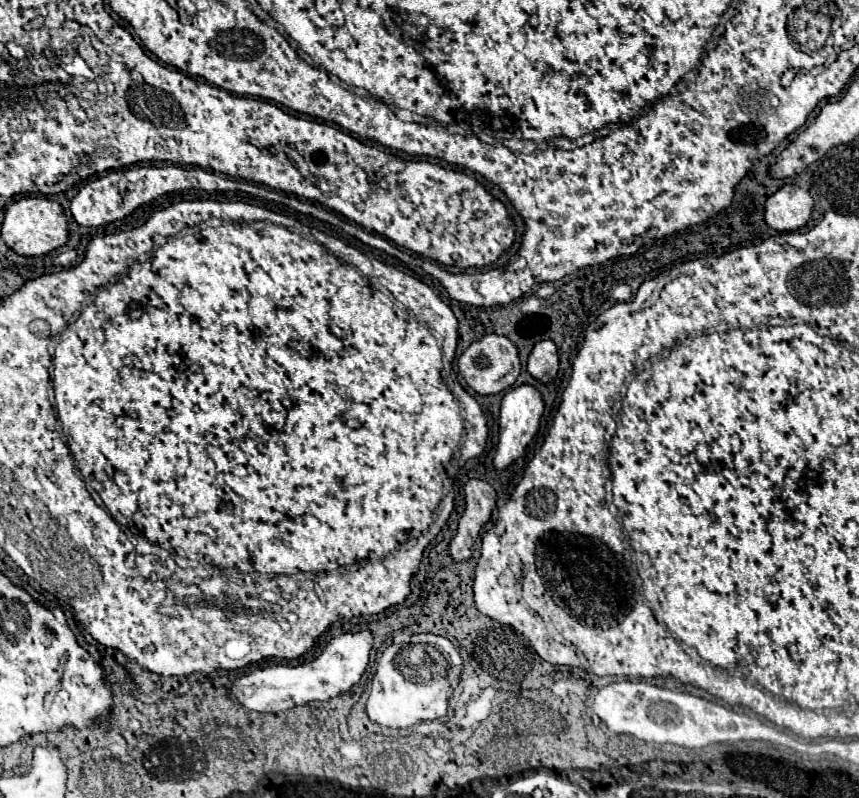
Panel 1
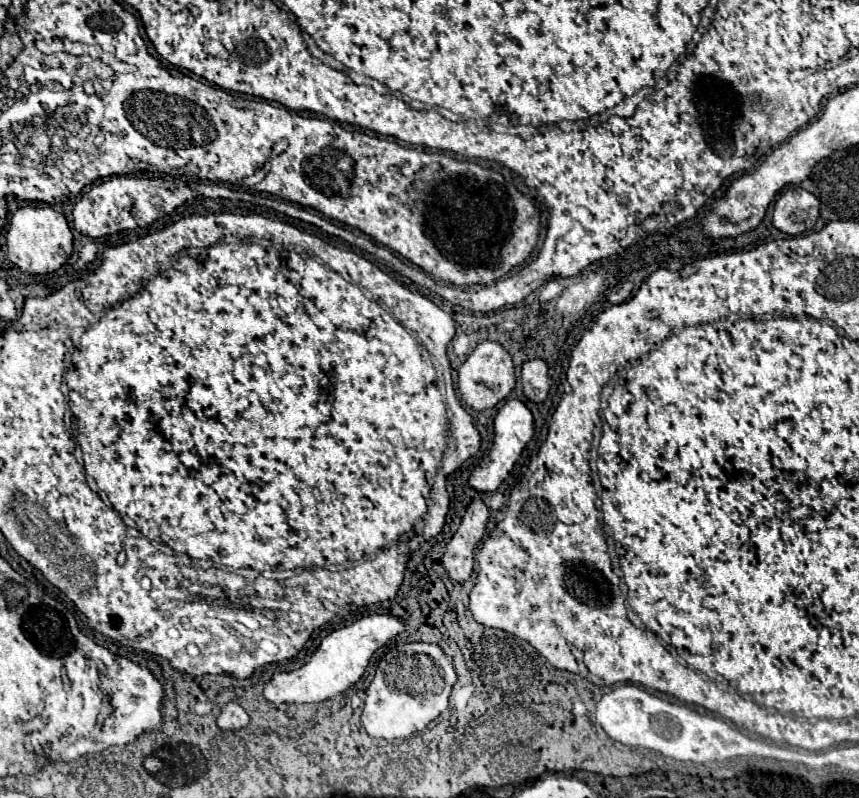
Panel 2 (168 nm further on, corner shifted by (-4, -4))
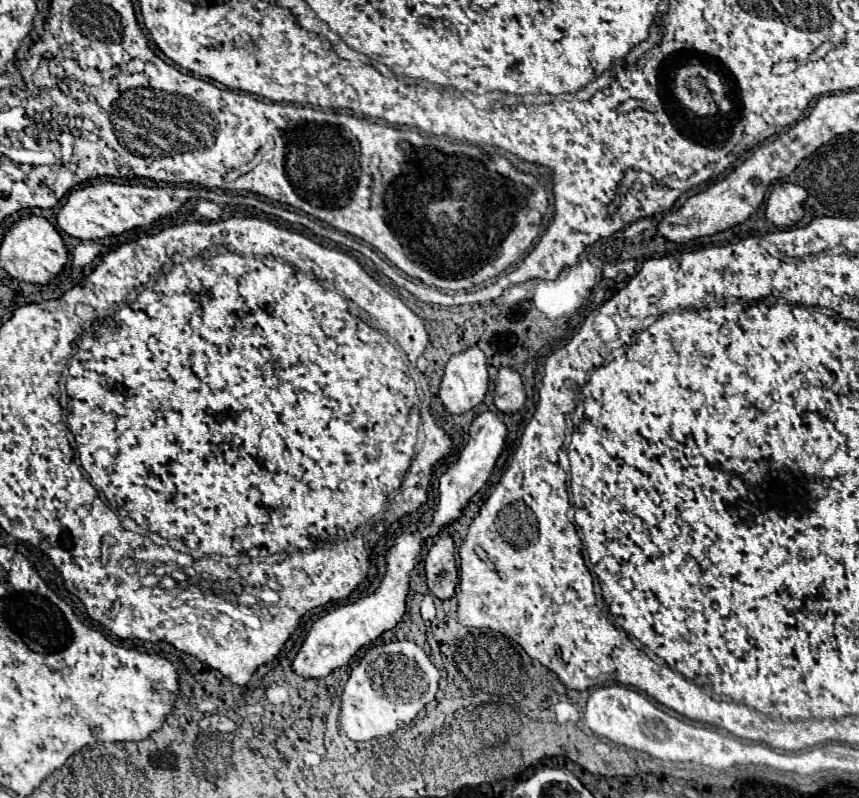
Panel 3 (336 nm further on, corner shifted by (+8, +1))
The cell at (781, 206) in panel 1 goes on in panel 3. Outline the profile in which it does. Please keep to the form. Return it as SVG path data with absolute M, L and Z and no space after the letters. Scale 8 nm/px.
M776 182L766 200L766 218L778 228L790 228L804 216L806 190L798 184Z

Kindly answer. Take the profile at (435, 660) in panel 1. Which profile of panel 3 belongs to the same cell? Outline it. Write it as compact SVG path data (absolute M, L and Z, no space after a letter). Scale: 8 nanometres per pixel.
M390 642L370 648L352 670L342 694L340 724L350 740L380 738L408 726L438 692L440 672L428 654L414 642Z

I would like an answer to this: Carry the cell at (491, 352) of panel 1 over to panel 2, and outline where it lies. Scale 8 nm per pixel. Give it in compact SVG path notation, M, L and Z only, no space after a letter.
M494 341L480 343L458 369L458 391L460 391L460 397L462 397L462 401L468 407L478 409L478 411L496 407L498 401L508 397L508 393L514 389L514 385L516 385L516 379L514 379L512 359L504 351L504 347L500 343L494 343Z

